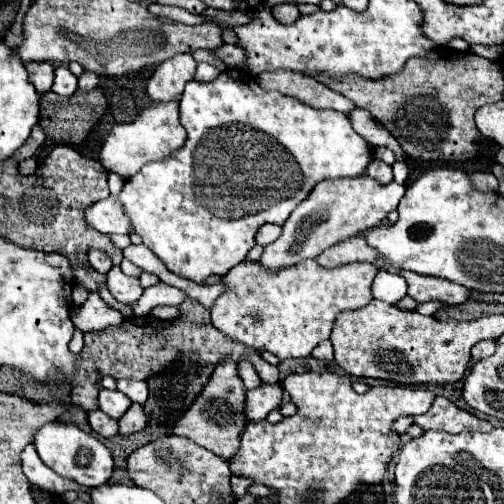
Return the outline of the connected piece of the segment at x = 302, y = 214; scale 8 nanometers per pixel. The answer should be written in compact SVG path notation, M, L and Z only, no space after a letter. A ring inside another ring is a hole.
M359 175L353 179L321 181L283 223L283 233L279 235L279 239L263 249L259 265L269 271L281 271L309 257L317 257L327 247L341 243L349 237L361 235L383 223L387 215L397 209L403 195L403 185L397 185L395 181L389 185L379 185L375 179L369 179L367 175Z

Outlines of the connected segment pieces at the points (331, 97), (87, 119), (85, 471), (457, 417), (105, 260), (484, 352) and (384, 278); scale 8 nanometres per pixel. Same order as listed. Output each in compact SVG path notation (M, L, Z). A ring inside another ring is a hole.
M265 71L257 75L257 83L265 91L277 91L289 97L299 99L305 105L317 109L333 109L339 113L349 115L355 109L355 103L339 95L337 91L329 89L327 85L319 83L317 79L293 71Z
M77 89L71 97L61 97L53 91L41 95L39 125L47 135L47 145L61 145L61 143L77 145L77 143L81 143L87 137L87 133L95 127L95 123L101 119L101 115L105 113L105 107L107 107L107 99L101 93L101 89L93 89L89 93Z
M59 421L47 423L37 431L33 445L35 445L41 461L47 467L51 467L63 479L71 479L79 485L99 487L99 485L107 483L113 473L113 457L111 457L109 449L99 439L81 431L75 425L65 425Z
M437 397L433 407L423 413L413 417L415 425L421 429L435 429L435 431L445 431L445 433L461 433L461 431L491 431L493 425L489 421L483 421L457 405L453 405L445 397Z
M91 249L91 251L89 251L89 263L91 263L93 269L97 269L97 271L101 271L101 273L107 273L107 271L113 267L111 259L109 259L103 251L99 251L99 249Z
M479 341L473 349L471 349L471 355L473 359L485 359L485 357L491 357L495 353L495 341Z
M383 271L377 273L377 277L373 281L373 297L375 299L395 305L405 295L407 295L407 283L405 283L403 277L391 275L391 273L383 273Z

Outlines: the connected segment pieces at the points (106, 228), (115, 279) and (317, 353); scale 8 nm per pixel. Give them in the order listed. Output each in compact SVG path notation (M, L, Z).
M111 197L93 203L89 209L85 209L85 221L99 233L111 235L111 233L131 233L131 223L125 217L119 203Z
M113 267L107 273L107 289L119 303L135 303L143 295L143 287L137 277L127 277L121 267Z
M323 341L313 349L313 357L321 361L333 361L333 345L331 341Z

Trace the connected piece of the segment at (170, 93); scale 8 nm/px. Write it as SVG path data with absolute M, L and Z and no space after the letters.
M181 53L163 61L161 65L157 65L155 73L147 83L147 95L153 101L179 99L185 83L193 79L195 67L197 63L189 53Z

